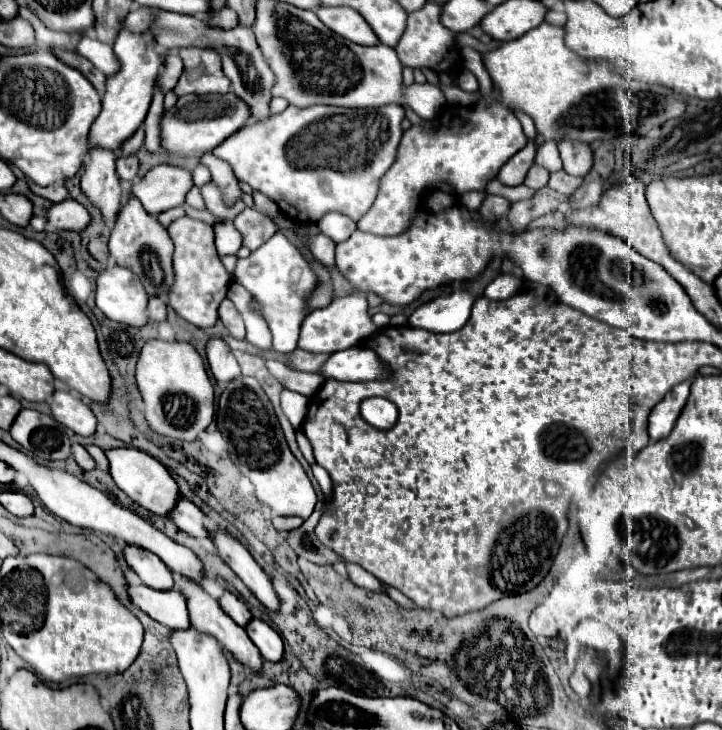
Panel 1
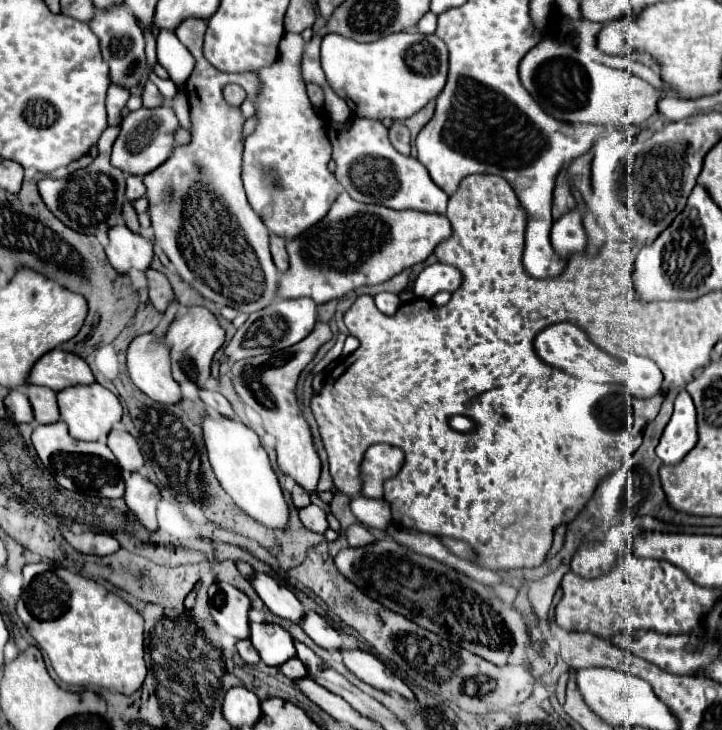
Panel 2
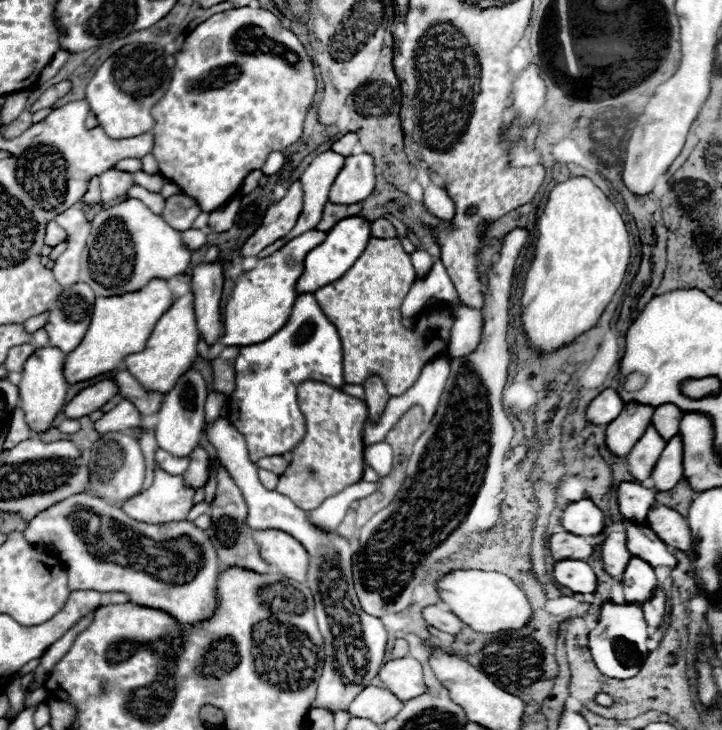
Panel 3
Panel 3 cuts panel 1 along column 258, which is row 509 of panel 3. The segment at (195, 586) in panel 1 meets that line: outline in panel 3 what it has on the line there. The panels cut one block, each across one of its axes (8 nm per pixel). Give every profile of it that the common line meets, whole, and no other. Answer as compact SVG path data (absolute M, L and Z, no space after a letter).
M656 504L652 508L652 512L648 514L648 522L650 522L650 528L660 536L660 540L664 540L670 548L680 548L682 552L686 552L692 558L692 554L694 554L692 530L688 528L684 516L680 516L678 512L674 512L670 508Z

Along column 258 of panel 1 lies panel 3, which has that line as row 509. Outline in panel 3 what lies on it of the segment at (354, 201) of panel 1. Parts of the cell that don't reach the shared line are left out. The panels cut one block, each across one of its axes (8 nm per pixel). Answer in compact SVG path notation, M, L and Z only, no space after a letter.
M154 466L154 482L142 494L126 500L120 508L138 522L166 524L172 520L184 520L194 508L192 486L184 484L182 476L170 476L160 466Z

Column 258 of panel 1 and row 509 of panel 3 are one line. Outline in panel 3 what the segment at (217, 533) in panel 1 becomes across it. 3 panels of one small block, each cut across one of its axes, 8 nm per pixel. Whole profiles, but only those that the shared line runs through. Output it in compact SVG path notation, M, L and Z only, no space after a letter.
M580 500L564 510L562 528L576 536L598 536L606 528L606 518L596 504L590 500Z

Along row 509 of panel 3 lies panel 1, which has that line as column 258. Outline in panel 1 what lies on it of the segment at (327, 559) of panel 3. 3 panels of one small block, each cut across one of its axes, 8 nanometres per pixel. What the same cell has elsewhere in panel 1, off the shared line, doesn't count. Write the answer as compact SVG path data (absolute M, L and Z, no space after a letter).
M280 230L258 250L254 250L248 258L238 258L234 280L240 282L260 304L264 320L270 326L272 338L274 338L274 350L288 354L296 350L300 324L304 320L304 300L312 294L316 286L316 278L308 266L308 262L302 258L300 250L288 240L286 234Z

